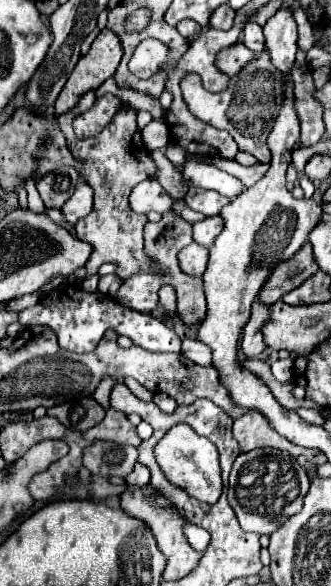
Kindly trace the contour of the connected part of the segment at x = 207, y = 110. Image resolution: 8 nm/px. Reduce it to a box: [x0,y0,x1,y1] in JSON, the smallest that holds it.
[180,51,282,163]

